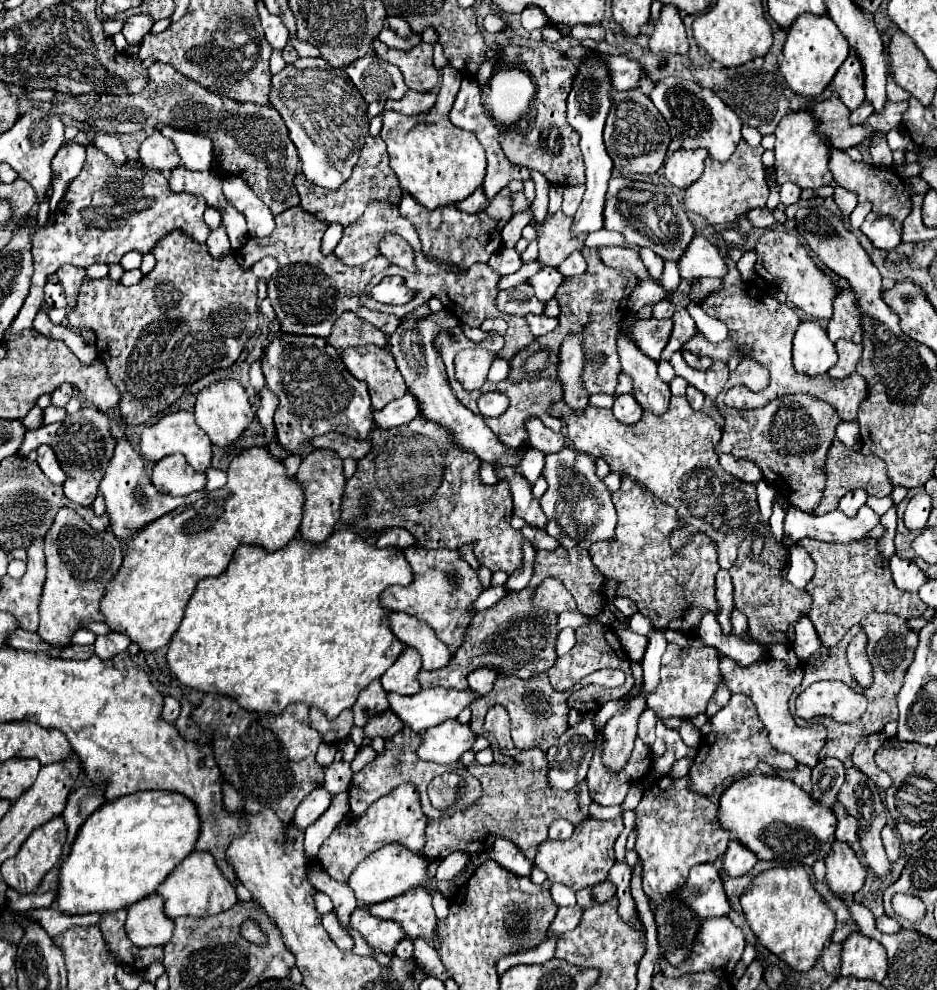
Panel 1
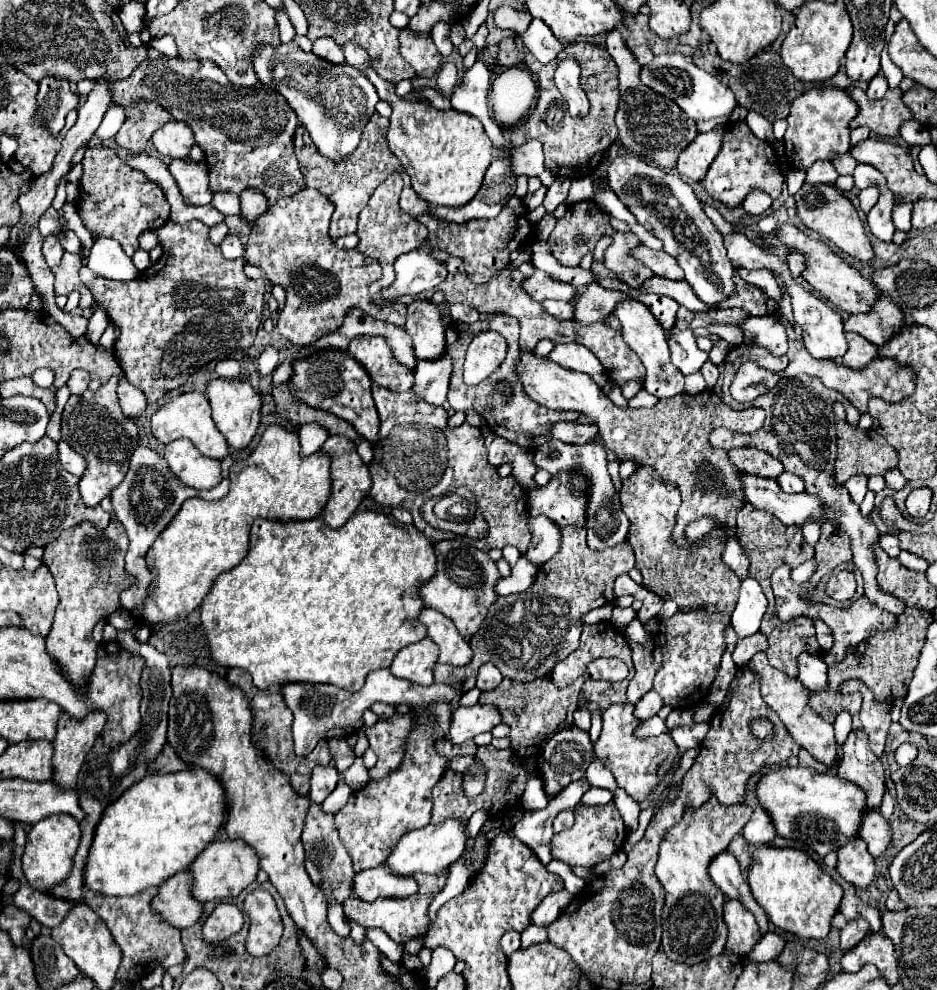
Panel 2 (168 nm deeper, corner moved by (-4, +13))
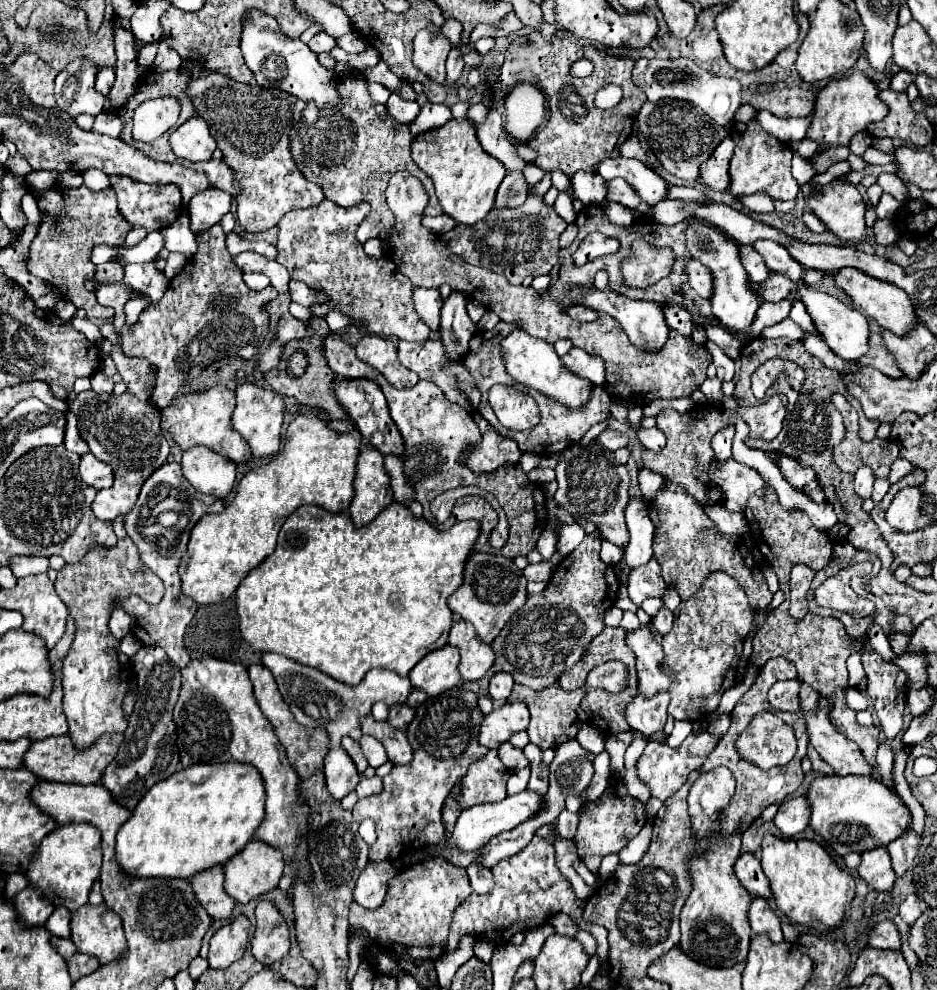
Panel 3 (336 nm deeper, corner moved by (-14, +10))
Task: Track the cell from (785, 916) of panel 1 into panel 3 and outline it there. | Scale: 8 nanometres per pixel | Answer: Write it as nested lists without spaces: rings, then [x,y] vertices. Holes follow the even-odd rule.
[[[773,834],[763,838],[763,872],[771,882],[775,904],[793,922],[815,930],[831,930],[845,920],[845,914],[855,896],[855,880],[841,870],[831,854],[815,840],[787,840]]]

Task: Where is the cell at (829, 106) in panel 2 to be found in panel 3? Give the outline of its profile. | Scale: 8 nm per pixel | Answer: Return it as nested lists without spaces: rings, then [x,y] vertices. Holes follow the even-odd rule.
[[[853,72],[847,78],[841,80],[833,80],[829,82],[817,102],[815,102],[815,112],[813,112],[813,120],[811,126],[807,130],[807,138],[819,142],[819,144],[827,144],[827,146],[849,146],[851,138],[865,130],[867,124],[883,120],[887,116],[889,108],[879,100],[879,88],[877,84],[865,76],[863,72]]]

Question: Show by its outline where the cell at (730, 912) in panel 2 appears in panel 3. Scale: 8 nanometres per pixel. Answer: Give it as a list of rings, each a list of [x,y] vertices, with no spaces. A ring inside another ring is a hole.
[[[755,898],[751,908],[749,908],[749,924],[753,934],[769,934],[773,942],[783,942],[783,932],[781,932],[781,920],[779,916],[771,910],[767,900]]]

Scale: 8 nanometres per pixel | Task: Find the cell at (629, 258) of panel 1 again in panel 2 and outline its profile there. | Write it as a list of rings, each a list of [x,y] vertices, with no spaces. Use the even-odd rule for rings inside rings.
[[[637,245],[635,249],[631,249],[631,255],[641,261],[645,267],[649,267],[655,275],[659,277],[667,277],[667,279],[683,279],[681,267],[677,265],[677,261],[667,255],[665,251],[653,251],[645,245]]]

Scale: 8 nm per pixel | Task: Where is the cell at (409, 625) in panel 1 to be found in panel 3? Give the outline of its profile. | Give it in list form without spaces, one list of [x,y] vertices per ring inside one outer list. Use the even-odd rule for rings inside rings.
[[[461,618],[455,620],[449,632],[449,644],[461,650],[459,672],[465,682],[481,680],[495,662],[495,652],[491,650],[491,646],[481,642],[475,628]]]

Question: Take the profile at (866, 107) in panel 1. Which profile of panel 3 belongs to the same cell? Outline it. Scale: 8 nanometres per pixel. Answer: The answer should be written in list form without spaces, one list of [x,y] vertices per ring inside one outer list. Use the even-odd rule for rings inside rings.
[[[901,70],[901,72],[897,72],[897,74],[893,76],[893,80],[891,80],[891,90],[895,90],[895,92],[903,92],[911,82],[913,82],[913,74]]]

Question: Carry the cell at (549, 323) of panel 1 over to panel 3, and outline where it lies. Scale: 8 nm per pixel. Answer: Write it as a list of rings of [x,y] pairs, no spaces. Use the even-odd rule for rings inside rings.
[[[571,306],[571,308],[567,308],[567,314],[579,322],[593,322],[599,318],[599,312],[595,312],[593,308],[587,308],[587,306]]]

